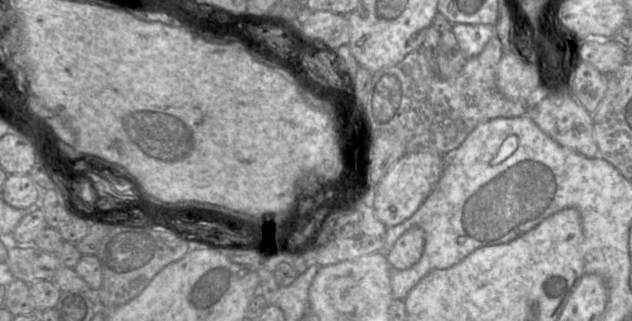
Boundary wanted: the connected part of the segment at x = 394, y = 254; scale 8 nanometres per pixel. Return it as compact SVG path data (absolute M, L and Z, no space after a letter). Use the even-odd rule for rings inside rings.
M413 227L404 232L395 242L386 257L391 268L406 270L421 258L425 245L423 229Z

